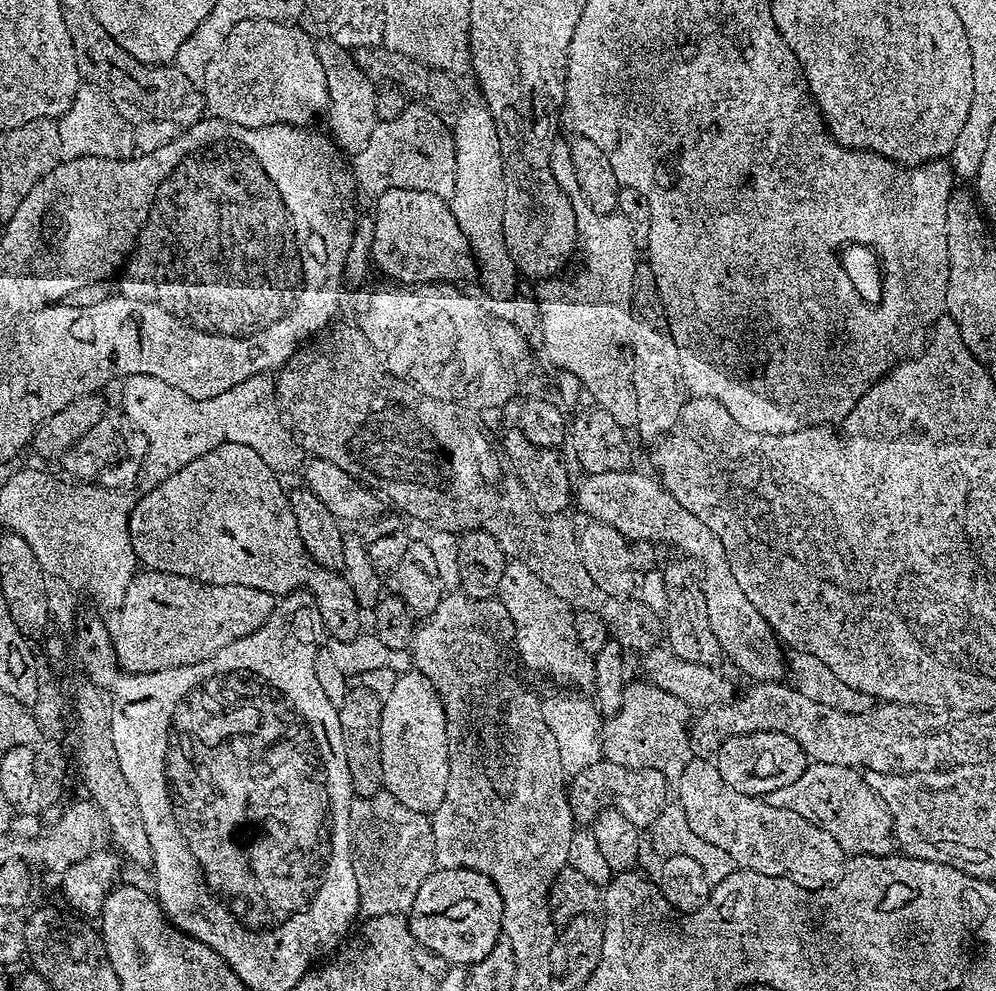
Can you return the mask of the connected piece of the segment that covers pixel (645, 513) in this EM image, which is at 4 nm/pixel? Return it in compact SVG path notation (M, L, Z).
M607 472L606 474L588 474L583 478L584 481L577 483L574 488L574 504L577 504L582 511L588 515L589 521L598 524L609 524L618 530L629 542L637 540L648 540L659 542L661 545L673 544L676 548L681 548L688 556L693 556L696 560L704 563L704 576L702 575L702 587L706 598L706 618L710 618L710 630L714 630L714 638L718 638L718 646L722 646L725 657L741 672L744 676L749 676L749 681L762 684L775 684L783 681L786 676L786 656L785 649L778 639L772 627L750 606L746 594L742 594L742 586L738 586L738 578L734 578L732 573L732 561L728 559L728 551L722 546L722 542L702 522L699 518L694 518L686 506L682 506L664 489L664 485L659 479L651 480L648 476L643 476L640 472Z

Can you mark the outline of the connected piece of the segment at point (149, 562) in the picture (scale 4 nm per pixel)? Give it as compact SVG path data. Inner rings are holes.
M238 442L220 444L209 453L194 458L194 462L182 466L155 488L145 491L136 509L131 509L128 532L132 535L136 559L153 572L185 576L200 584L250 586L254 590L266 590L277 598L283 598L289 592L307 590L320 603L320 618L323 627L328 627L327 635L334 640L352 640L362 632L362 609L343 575L331 568L321 568L308 557L298 534L294 510L290 510L288 492L280 485L280 480L281 477L258 458L258 450ZM326 596L332 596L332 604L326 604Z

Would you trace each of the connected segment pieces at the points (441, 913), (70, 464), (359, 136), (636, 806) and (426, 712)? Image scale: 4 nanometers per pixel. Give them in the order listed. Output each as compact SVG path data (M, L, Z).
M437 867L418 886L418 898L414 898L406 915L413 941L421 948L434 950L434 954L442 954L452 966L471 966L486 958L501 939L504 926L502 898L494 882L469 868Z
M108 410L105 411L103 418L86 433L82 443L63 457L62 463L70 471L77 472L84 479L81 481L99 482L105 489L113 490L112 488L126 487L132 479L135 481L145 467L147 456L148 442L142 430L136 428L123 411Z
M330 38L317 43L319 61L326 74L330 126L334 130L337 144L350 156L358 155L368 144L372 132L379 123L377 118L377 87L366 78L355 55L347 48L338 46Z
M601 758L571 777L566 791L572 818L577 825L591 825L598 818L598 814L602 814L607 808L617 808L637 830L648 830L670 800L668 788L670 782L656 770L623 768L618 766L618 762Z
M409 670L397 675L390 694L383 699L382 706L382 774L384 788L402 806L425 814L435 812L436 807L446 798L446 782L450 778L450 758L448 757L448 723L440 695L436 687L419 670Z

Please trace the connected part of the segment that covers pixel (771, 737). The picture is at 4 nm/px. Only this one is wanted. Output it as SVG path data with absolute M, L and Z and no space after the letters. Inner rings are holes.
M755 732L745 736L735 736L722 742L722 746L714 753L714 763L718 774L722 774L726 786L730 786L747 796L766 798L774 790L782 790L782 786L790 786L790 782L798 782L798 778L802 778L804 769L808 767L810 761L802 748L792 738L786 738L786 734Z

